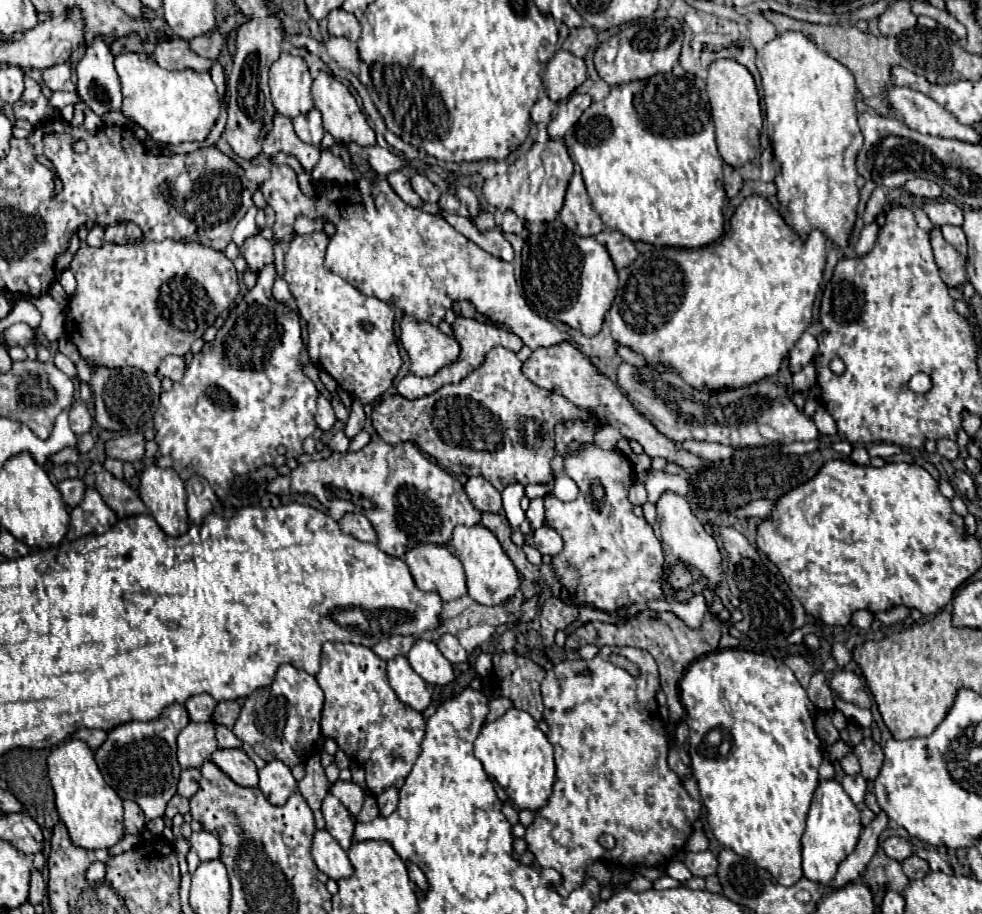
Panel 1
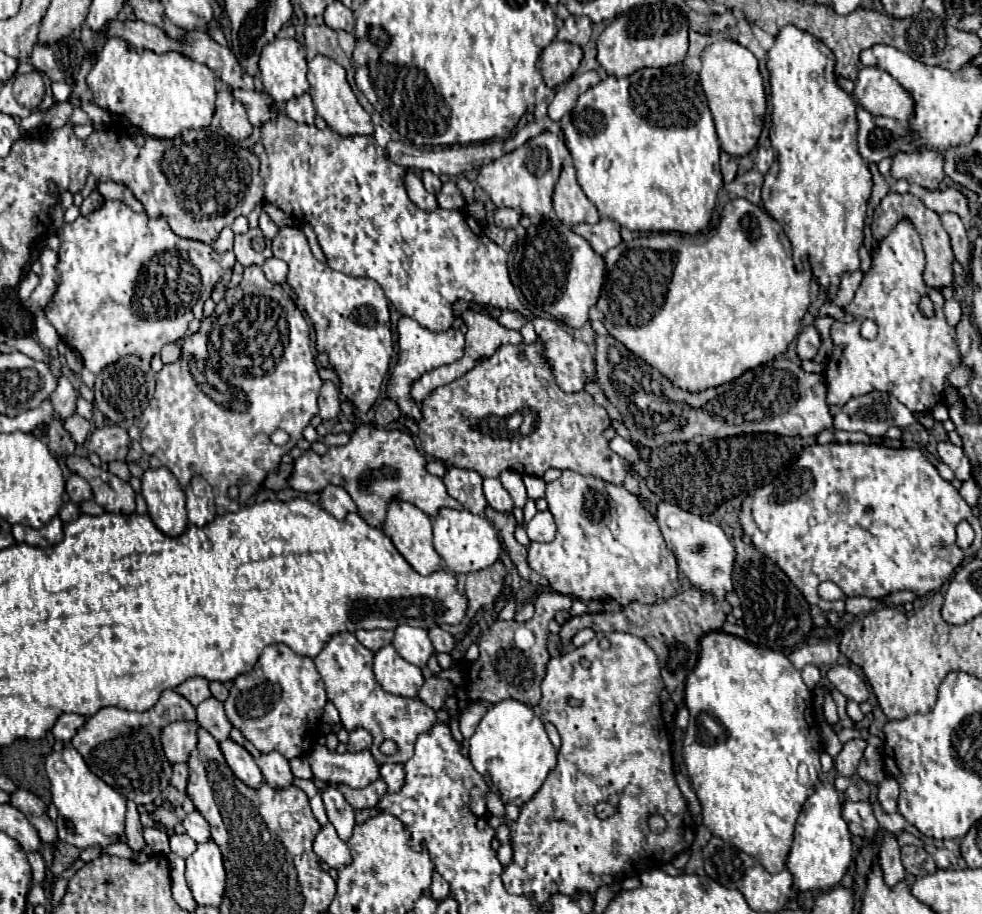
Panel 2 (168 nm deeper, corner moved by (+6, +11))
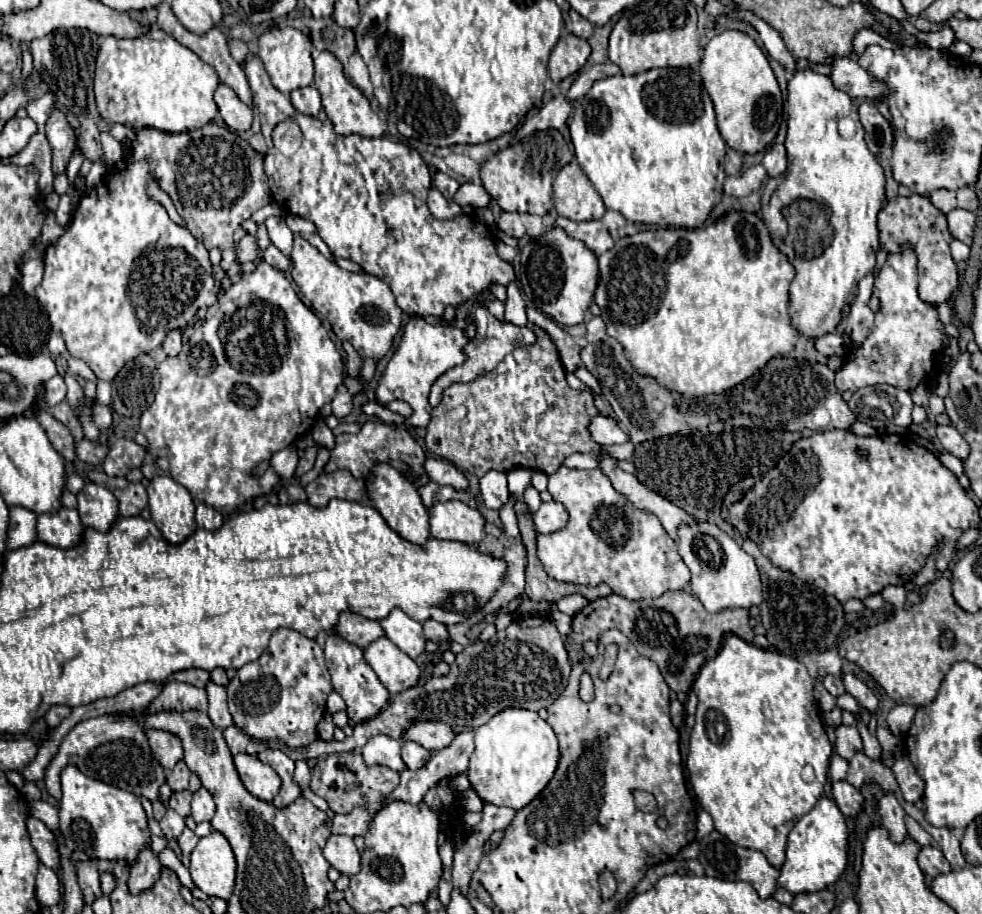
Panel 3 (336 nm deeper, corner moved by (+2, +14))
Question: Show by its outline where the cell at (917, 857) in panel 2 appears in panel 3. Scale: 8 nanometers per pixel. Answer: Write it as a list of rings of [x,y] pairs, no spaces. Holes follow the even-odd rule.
[[[924,847],[920,851],[920,857],[918,857],[918,863],[920,863],[920,869],[930,877],[938,877],[940,874],[947,874],[951,871],[949,862],[942,855],[940,849],[936,847]]]

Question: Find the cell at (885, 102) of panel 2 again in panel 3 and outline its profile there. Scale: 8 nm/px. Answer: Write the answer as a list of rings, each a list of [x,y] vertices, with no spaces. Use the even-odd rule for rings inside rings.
[[[836,57],[832,61],[830,79],[836,89],[844,91],[852,99],[884,99],[886,85],[874,81],[866,69],[858,65],[858,61],[848,57]]]

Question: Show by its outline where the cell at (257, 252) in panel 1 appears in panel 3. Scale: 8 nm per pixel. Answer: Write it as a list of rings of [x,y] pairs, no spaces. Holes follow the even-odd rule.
[[[246,235],[244,239],[240,239],[240,243],[236,247],[236,259],[240,263],[256,261],[258,259],[258,247],[256,247],[256,241],[254,241],[252,235]]]

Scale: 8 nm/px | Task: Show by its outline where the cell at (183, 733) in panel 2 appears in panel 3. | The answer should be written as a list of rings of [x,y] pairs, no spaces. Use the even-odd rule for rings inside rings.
[[[148,729],[146,737],[148,737],[148,743],[150,743],[150,749],[152,749],[154,757],[160,761],[160,765],[166,771],[170,771],[184,757],[182,745],[180,745],[178,737],[174,737],[172,733],[164,733],[164,731],[158,731],[158,729]]]

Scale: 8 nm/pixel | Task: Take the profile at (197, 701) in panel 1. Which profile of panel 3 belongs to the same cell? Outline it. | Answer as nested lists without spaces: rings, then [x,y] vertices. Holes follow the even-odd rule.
[[[186,669],[186,671],[176,671],[172,679],[190,683],[190,685],[198,685],[198,687],[206,687],[206,683],[210,681],[210,673],[204,669]]]

